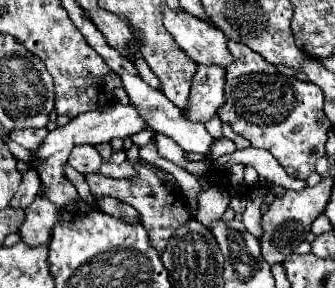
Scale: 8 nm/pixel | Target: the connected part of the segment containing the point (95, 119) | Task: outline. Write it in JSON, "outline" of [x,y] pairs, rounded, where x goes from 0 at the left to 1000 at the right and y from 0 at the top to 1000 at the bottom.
{"outline":[[[343,354],[343,361],[325,361],[319,375],[224,403],[218,417],[206,417],[206,431],[176,438],[170,451],[146,458],[140,486],[122,500],[122,514],[99,528],[99,569],[93,569],[122,611],[134,681],[158,708],[170,708],[176,722],[188,722],[200,708],[224,708],[236,694],[236,674],[230,674],[224,646],[194,618],[194,597],[188,597],[188,569],[200,563],[200,542],[218,521],[218,507],[230,507],[230,500],[290,507],[301,493],[331,493],[337,479],[397,472],[397,465],[409,465],[433,444],[439,444],[439,431],[427,431],[427,403],[415,403],[415,389],[403,389],[403,375],[391,375],[391,361],[367,368],[367,361]]]}

